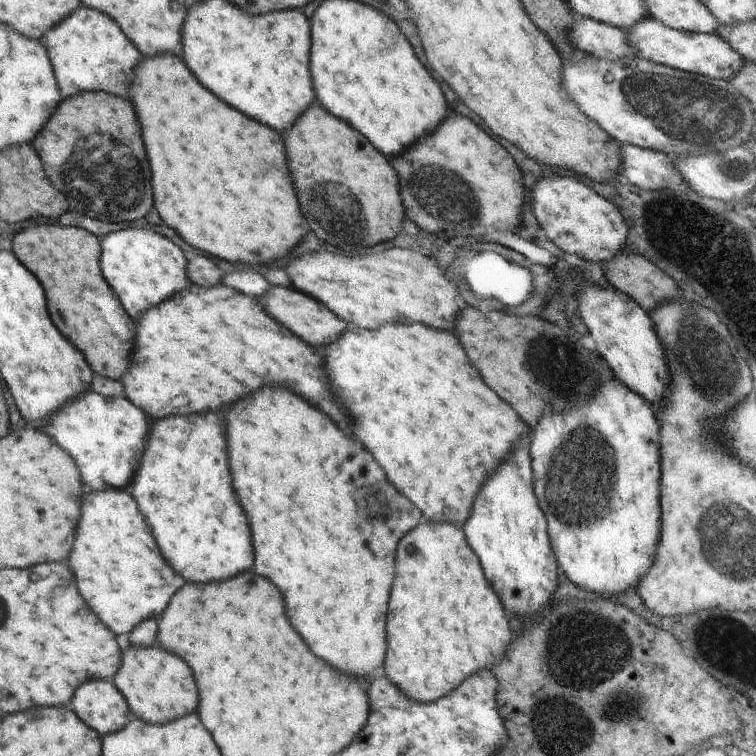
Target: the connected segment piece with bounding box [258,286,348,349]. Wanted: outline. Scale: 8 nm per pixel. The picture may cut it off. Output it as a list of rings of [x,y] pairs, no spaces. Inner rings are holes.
[[[271,286],[267,295],[258,302],[265,311],[276,318],[277,322],[292,331],[298,338],[307,342],[308,345],[323,349],[330,343],[337,341],[344,334],[347,322],[338,318],[324,304],[313,299],[311,296],[294,288]]]

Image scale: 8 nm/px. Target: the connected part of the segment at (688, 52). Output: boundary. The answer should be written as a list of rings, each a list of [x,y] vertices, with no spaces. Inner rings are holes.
[[[646,18],[628,30],[629,43],[637,50],[637,56],[652,62],[689,73],[696,73],[711,79],[732,80],[741,70],[745,59],[718,34],[693,33],[673,29],[660,21]]]

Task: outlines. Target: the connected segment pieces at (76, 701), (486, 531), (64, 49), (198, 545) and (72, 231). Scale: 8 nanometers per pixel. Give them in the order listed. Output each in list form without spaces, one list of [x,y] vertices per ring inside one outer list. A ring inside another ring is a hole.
[[[98,679],[83,682],[76,689],[70,709],[100,736],[122,730],[130,712],[118,687],[110,680]]]
[[[530,427],[527,428],[523,440],[515,445],[514,454],[510,454],[506,462],[498,465],[485,481],[484,488],[478,493],[478,498],[475,498],[472,514],[462,526],[468,546],[479,558],[483,573],[503,607],[518,616],[532,616],[544,611],[558,588],[557,558],[552,552],[546,517],[533,492],[533,469],[529,453],[531,436],[528,436],[528,432],[531,432]]]
[[[80,6],[59,25],[49,29],[41,42],[47,50],[64,99],[88,91],[102,91],[128,98],[135,70],[145,59],[112,17],[84,6]]]
[[[214,412],[188,416],[168,415],[152,420],[147,445],[141,455],[133,480],[124,490],[136,500],[140,512],[149,522],[161,555],[173,570],[190,582],[228,580],[254,564],[254,548],[248,518],[234,494],[226,454],[226,424]]]
[[[38,224],[15,234],[14,254],[40,280],[46,290],[49,319],[53,325],[76,345],[85,356],[94,374],[120,381],[128,370],[129,356],[136,340],[136,323],[124,312],[124,307],[100,272],[100,242],[94,234],[69,225]],[[82,290],[94,290],[102,296],[100,302],[86,302],[82,306]]]

